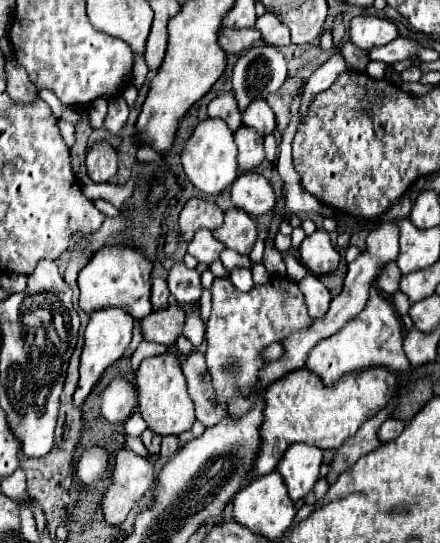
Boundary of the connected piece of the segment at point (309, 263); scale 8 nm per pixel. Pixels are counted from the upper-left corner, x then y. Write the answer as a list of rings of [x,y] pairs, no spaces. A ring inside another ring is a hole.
[[[317,230],[311,236],[307,236],[299,246],[299,256],[301,264],[315,276],[333,272],[341,260],[325,230]]]

